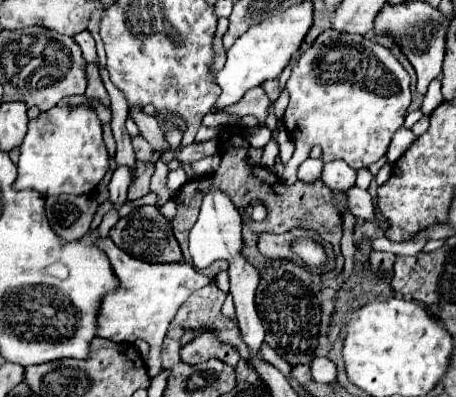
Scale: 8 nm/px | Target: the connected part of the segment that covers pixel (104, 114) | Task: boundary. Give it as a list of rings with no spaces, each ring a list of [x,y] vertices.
[[[85,101],[82,103],[82,105],[93,109],[96,114],[98,114],[100,122],[104,122],[104,124],[106,124],[106,122],[110,122],[110,118],[112,118],[112,116],[110,116],[110,110],[108,110],[106,106],[102,106],[100,102]]]

